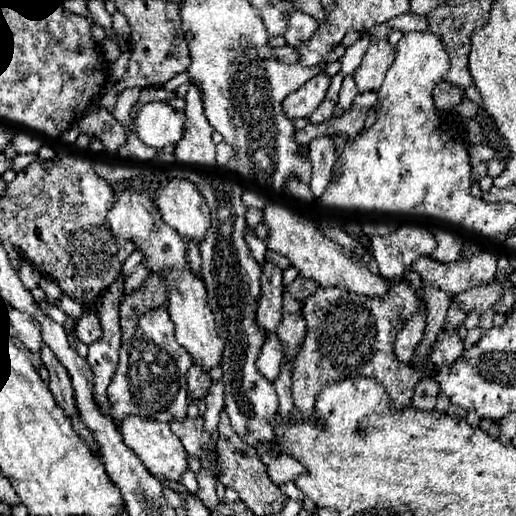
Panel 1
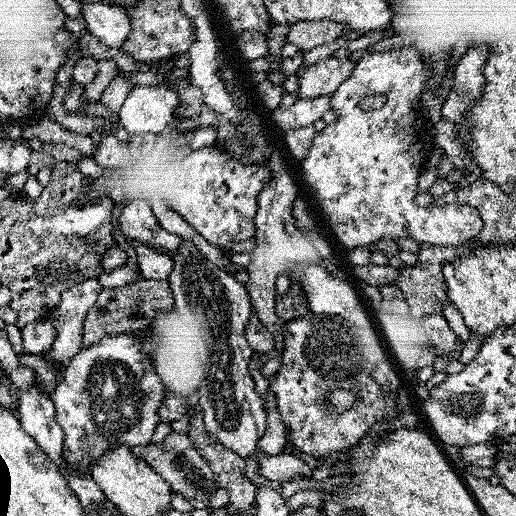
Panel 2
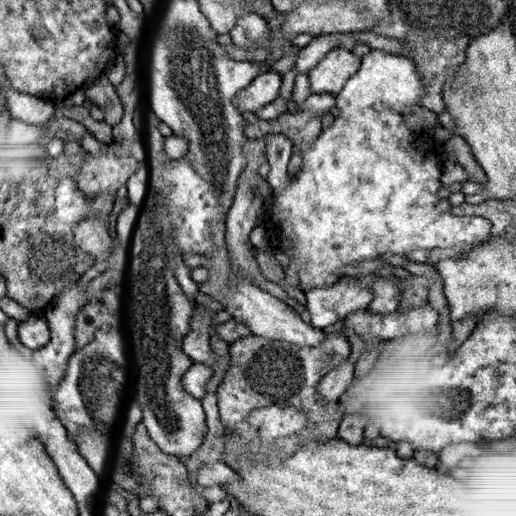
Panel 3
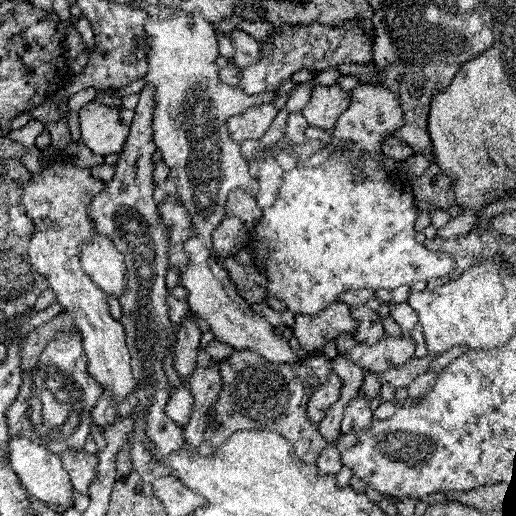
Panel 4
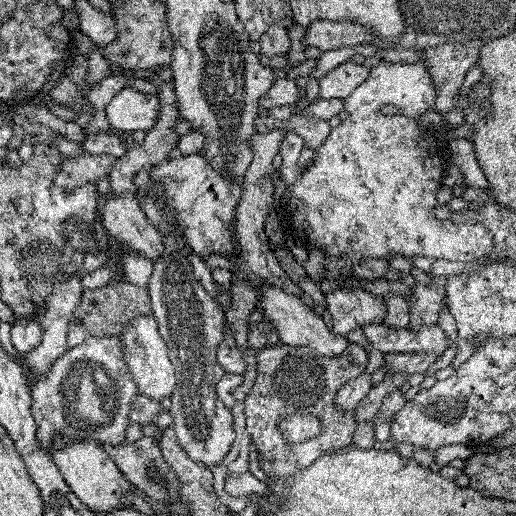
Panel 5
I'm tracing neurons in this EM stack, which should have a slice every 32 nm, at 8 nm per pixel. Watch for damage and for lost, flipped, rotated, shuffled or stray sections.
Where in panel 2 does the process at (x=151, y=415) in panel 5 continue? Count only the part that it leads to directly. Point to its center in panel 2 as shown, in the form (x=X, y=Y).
(x=173, y=408)

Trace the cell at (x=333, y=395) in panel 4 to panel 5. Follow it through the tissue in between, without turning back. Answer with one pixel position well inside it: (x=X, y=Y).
(x=347, y=398)

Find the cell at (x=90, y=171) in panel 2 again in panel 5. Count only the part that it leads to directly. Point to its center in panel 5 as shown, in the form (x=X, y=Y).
(x=68, y=148)

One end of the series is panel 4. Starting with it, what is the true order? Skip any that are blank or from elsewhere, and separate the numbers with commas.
4, 1, 3, 5, 2

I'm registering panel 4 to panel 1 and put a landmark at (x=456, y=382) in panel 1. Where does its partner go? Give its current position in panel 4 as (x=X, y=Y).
(x=361, y=454)

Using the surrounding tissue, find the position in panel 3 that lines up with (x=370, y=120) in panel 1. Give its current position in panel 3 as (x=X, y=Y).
(x=327, y=123)

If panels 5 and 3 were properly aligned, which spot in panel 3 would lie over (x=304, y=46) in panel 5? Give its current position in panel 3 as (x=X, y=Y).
(x=289, y=34)

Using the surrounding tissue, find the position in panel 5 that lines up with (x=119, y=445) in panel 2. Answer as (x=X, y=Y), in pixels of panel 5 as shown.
(x=87, y=443)

